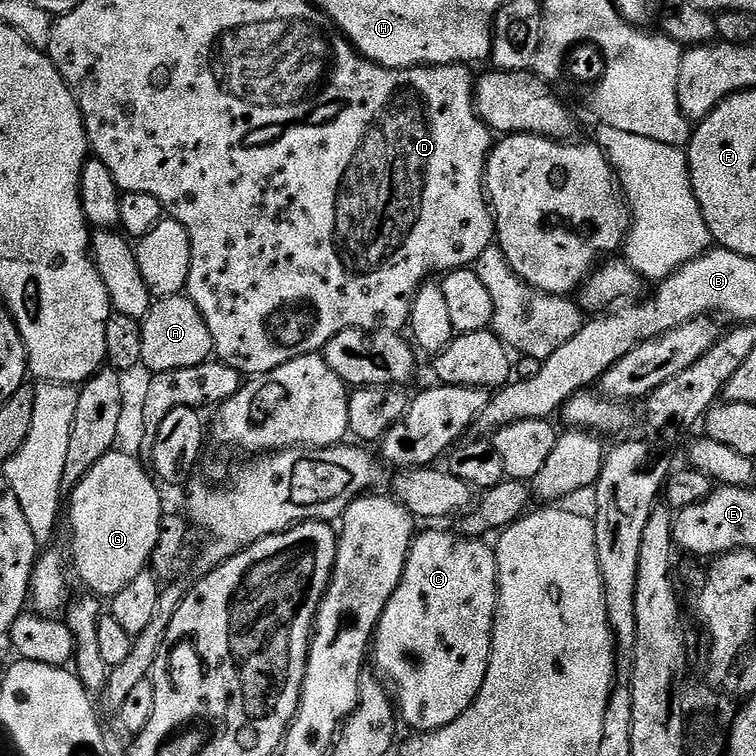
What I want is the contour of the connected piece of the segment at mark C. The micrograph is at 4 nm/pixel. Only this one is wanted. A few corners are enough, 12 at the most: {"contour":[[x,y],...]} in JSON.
{"contour":[[413,539],[371,659],[417,733],[482,690],[496,554]]}

